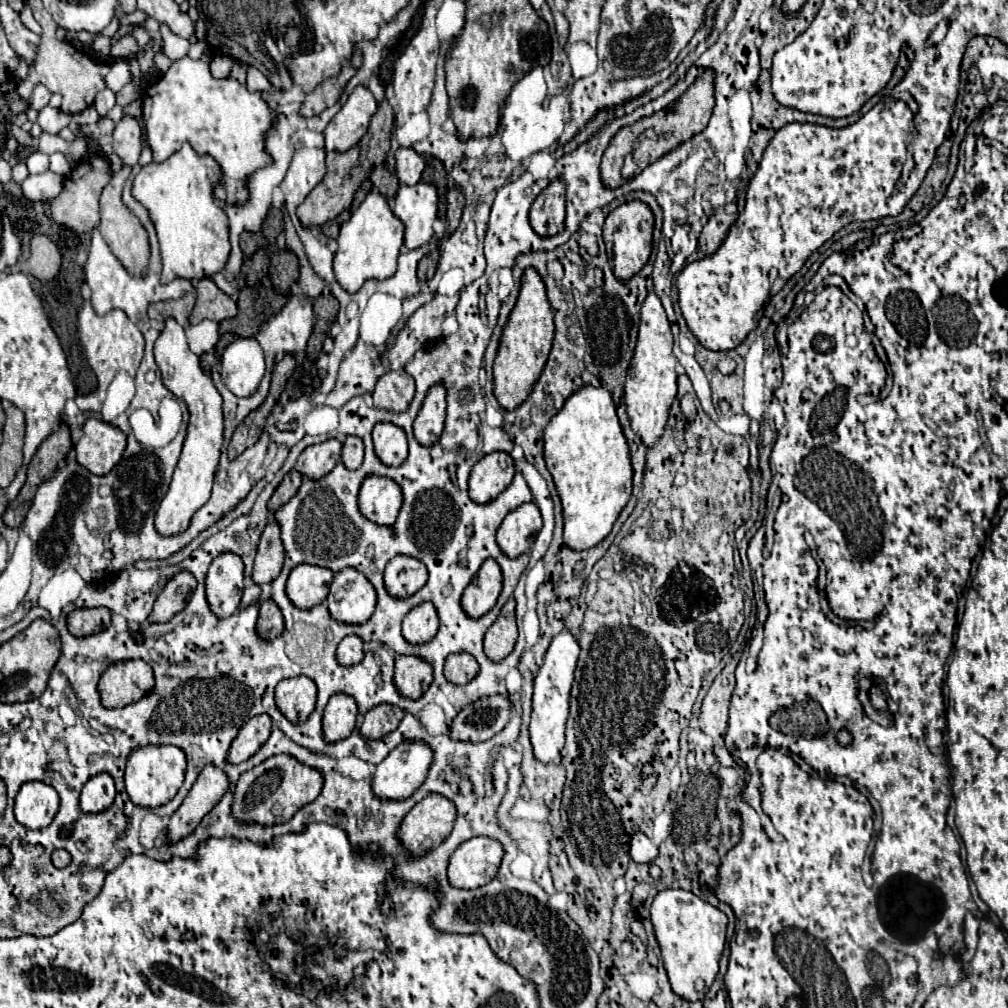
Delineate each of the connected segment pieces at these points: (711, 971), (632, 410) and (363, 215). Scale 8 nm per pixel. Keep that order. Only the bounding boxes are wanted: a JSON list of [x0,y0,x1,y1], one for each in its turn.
[[650,889,726,1001],[624,293,676,447],[334,189,404,293]]

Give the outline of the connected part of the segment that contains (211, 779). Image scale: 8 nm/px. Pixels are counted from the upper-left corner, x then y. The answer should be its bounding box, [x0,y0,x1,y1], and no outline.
[168,765,230,841]

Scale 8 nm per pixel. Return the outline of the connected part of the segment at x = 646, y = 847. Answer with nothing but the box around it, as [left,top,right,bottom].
[630,833,658,863]

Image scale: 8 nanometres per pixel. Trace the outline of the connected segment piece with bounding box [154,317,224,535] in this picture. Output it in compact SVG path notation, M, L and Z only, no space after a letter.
M172 317L166 319L164 329L160 331L160 337L154 343L154 357L162 373L162 383L172 395L182 399L190 411L190 423L188 423L188 435L184 441L184 449L176 465L170 489L166 497L162 499L160 509L156 513L158 533L176 535L188 529L192 515L210 497L212 483L214 483L214 471L218 467L218 457L220 457L220 447L222 447L222 429L224 429L222 427L222 397L216 391L212 379L202 371L198 355L190 351L184 329L176 321L172 321Z

